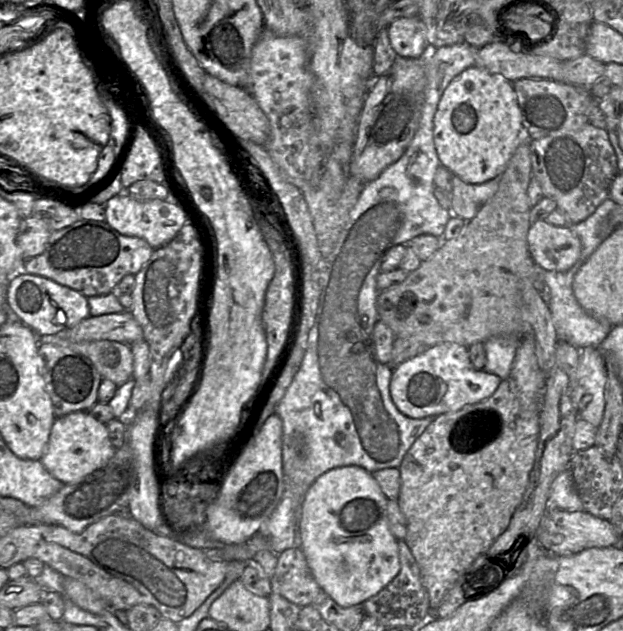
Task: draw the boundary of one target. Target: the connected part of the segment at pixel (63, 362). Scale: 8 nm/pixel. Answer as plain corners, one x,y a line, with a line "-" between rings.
40,339
38,352
43,361
43,378
56,418
71,412
89,411
98,402
98,389
103,378
90,359
65,346
40,343

